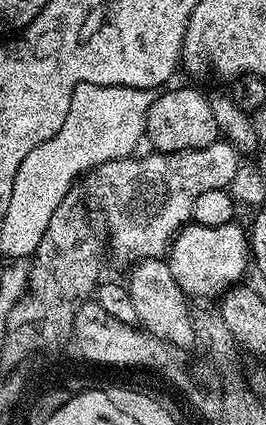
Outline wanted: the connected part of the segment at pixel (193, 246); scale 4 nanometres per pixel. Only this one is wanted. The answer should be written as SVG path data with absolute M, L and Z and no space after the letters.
M189 222L177 232L166 253L166 259L170 274L174 274L174 282L182 286L185 296L197 296L200 300L208 300L216 295L219 297L245 279L244 271L250 268L248 233L238 225L233 222L226 226L202 226Z

